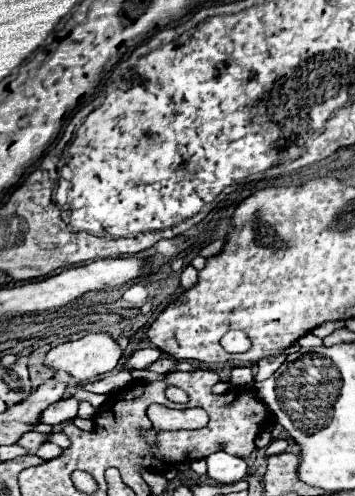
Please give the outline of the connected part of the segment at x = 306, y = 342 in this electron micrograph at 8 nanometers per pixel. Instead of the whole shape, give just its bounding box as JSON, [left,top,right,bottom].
[298,332,323,352]

